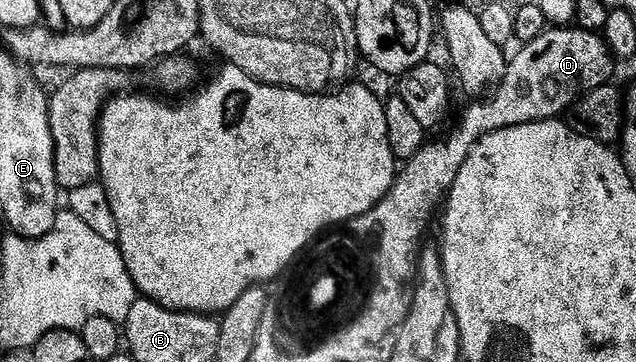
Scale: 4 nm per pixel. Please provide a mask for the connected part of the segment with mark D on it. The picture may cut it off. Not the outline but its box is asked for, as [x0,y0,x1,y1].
[359,28,613,286]

